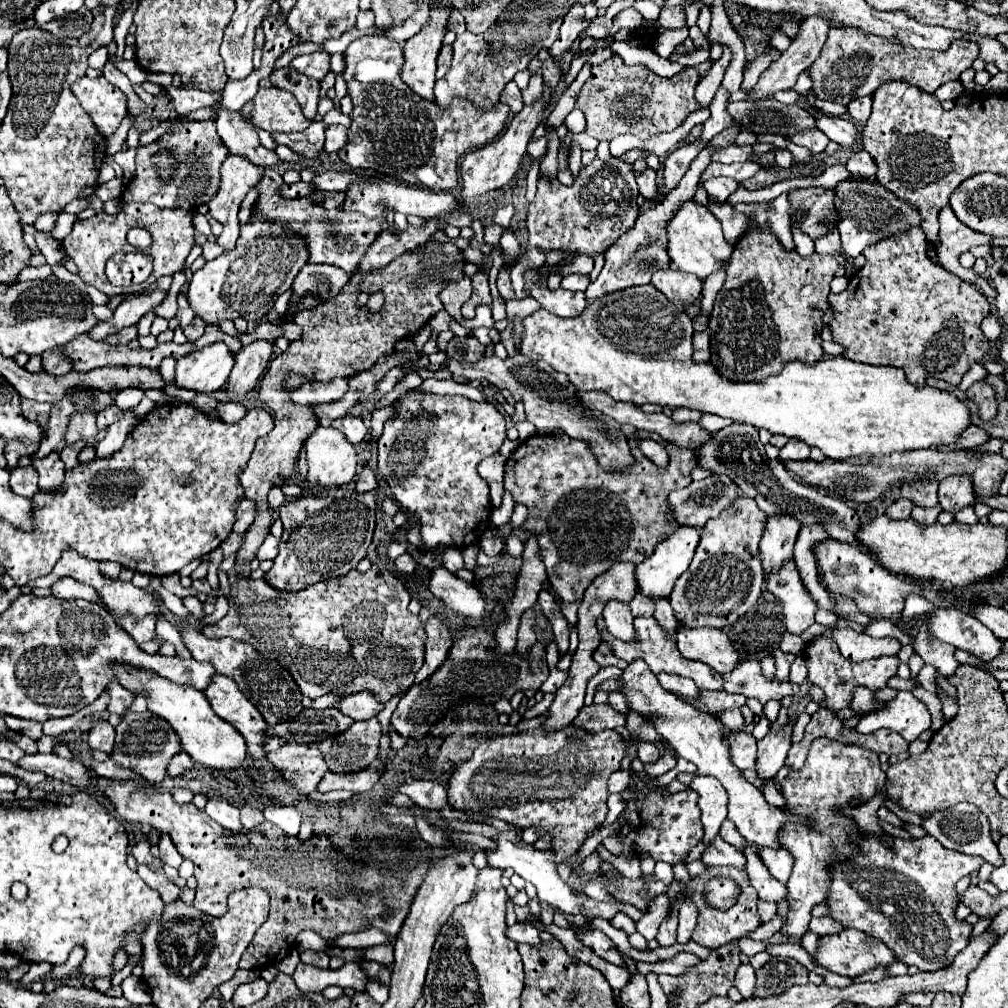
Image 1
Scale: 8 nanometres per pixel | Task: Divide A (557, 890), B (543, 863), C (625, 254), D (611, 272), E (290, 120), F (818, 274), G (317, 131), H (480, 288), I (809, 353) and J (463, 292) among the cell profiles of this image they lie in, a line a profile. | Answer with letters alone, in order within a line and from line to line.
A B
C D
E
F I
G
H
J

